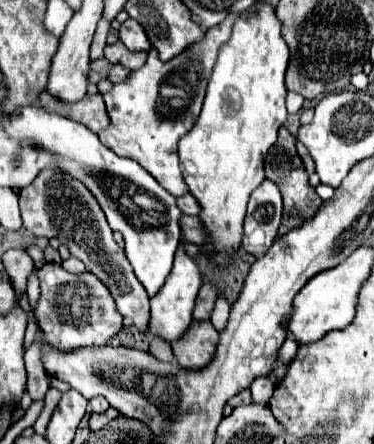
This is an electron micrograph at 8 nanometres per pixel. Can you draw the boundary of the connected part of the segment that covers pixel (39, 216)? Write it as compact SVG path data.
M47 167L35 177L31 185L19 191L19 207L21 207L21 217L25 217L23 225L27 231L47 239L53 239L55 235L61 245L67 245L71 255L75 255L85 263L89 273L93 273L97 279L103 279L103 285L111 291L115 299L117 311L123 317L131 319L139 331L147 331L149 325L147 291L135 277L125 251L115 243L111 227L97 199L81 181L59 169L55 171Z

